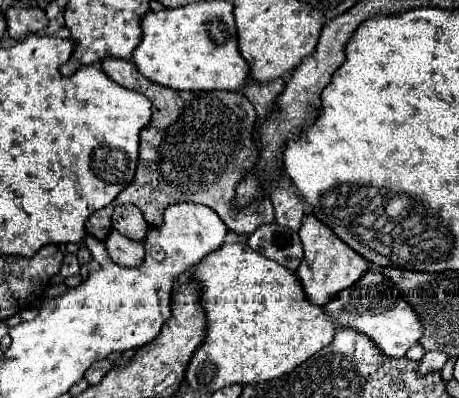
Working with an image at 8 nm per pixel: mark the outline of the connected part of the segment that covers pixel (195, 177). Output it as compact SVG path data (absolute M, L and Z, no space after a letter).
M105 58L101 66L103 72L119 86L145 94L153 102L153 118L141 130L139 164L133 182L111 206L105 206L87 220L87 232L93 238L105 240L111 230L111 214L115 206L121 204L135 204L151 226L163 222L163 210L169 204L203 204L213 208L227 228L239 236L249 236L259 226L275 220L269 196L255 200L243 210L231 208L235 186L247 172L251 172L251 166L255 166L259 158L253 142L257 114L241 92L175 92L147 80L129 60Z

